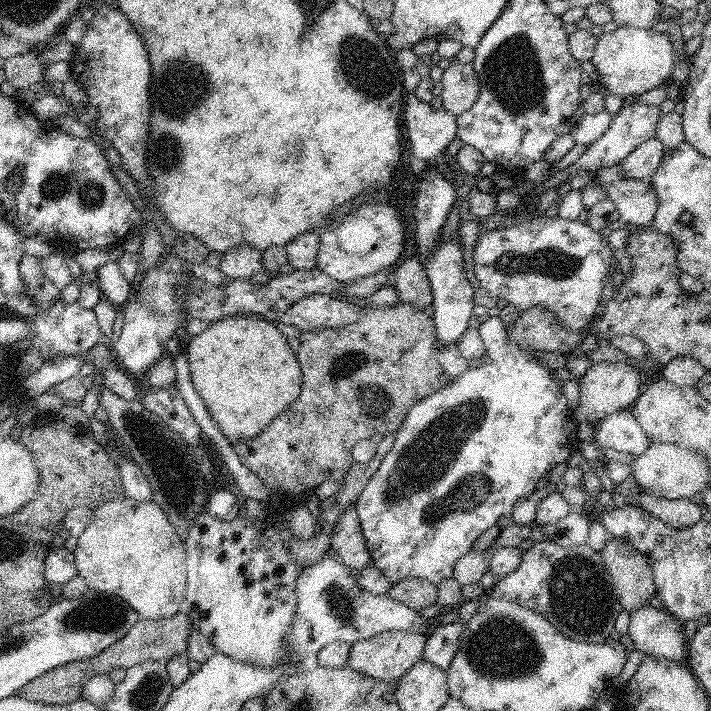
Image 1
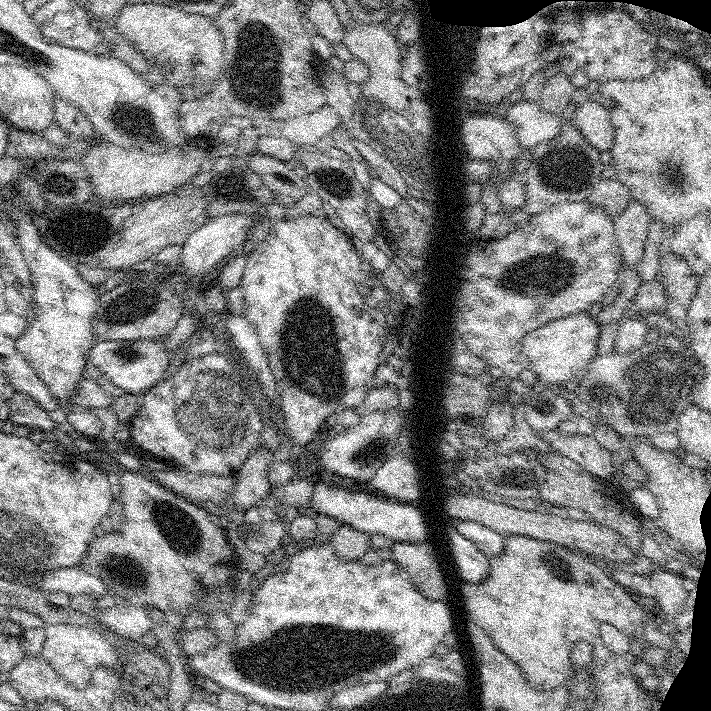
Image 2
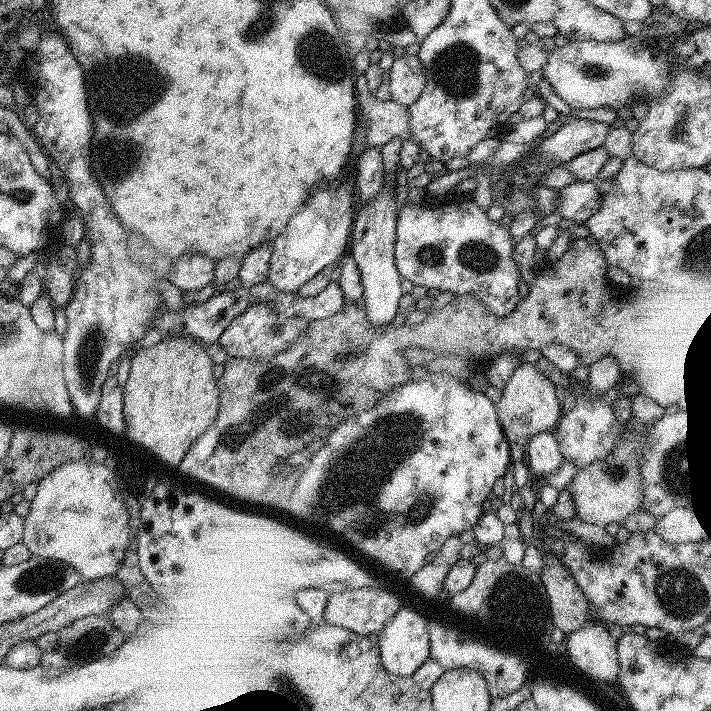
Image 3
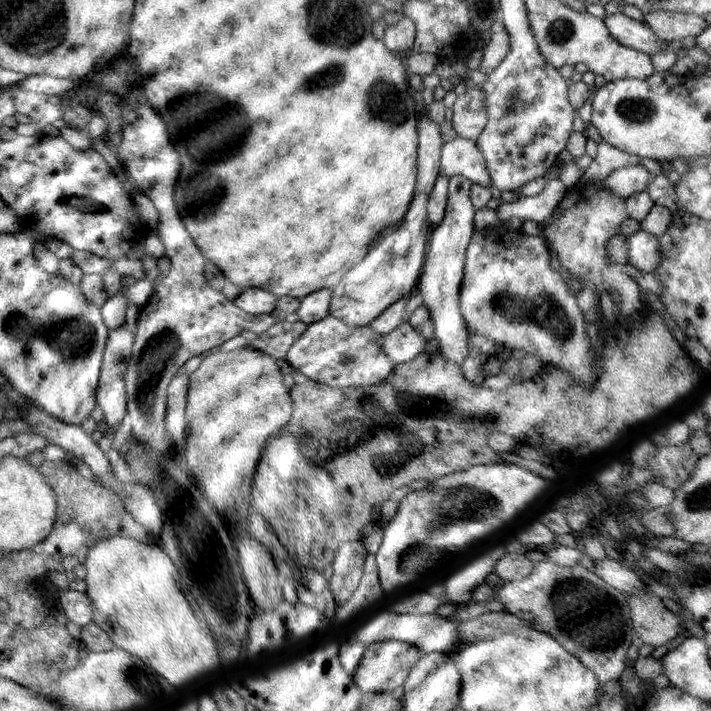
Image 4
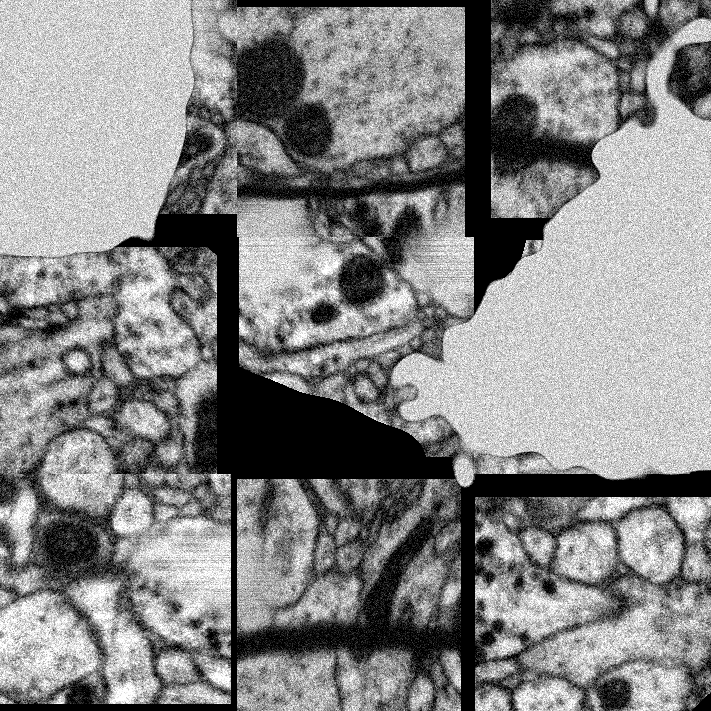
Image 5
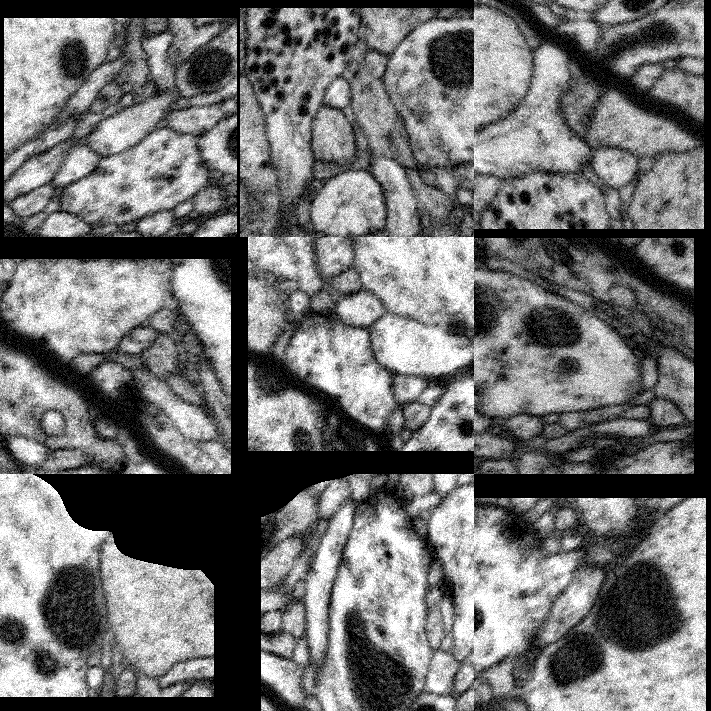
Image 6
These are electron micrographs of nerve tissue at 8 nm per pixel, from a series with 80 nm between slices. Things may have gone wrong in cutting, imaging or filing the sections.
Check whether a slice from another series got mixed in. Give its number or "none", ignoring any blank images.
2

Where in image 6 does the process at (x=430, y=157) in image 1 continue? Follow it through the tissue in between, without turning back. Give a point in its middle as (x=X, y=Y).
(x=77, y=165)

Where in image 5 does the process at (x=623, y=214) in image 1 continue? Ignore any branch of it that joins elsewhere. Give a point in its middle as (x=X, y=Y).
(x=234, y=25)

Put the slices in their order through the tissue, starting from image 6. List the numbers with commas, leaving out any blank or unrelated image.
6, 5, 4, 3, 1

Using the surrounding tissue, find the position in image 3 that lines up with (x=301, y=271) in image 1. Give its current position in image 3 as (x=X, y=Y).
(x=253, y=283)

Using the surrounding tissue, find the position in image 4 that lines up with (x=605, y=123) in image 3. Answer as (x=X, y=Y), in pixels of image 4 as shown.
(x=644, y=165)

